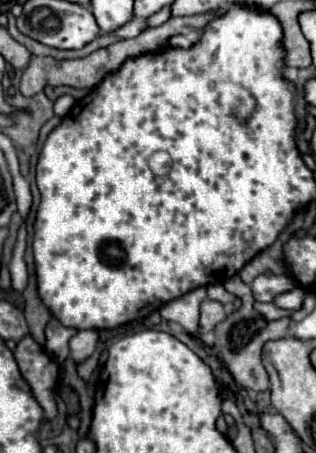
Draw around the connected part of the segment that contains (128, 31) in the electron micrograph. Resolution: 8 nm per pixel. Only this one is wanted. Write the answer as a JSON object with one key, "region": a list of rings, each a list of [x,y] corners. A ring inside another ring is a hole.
{"region":[[[135,17],[133,21],[129,21],[123,29],[119,29],[119,33],[113,33],[113,35],[119,35],[121,39],[127,39],[127,37],[137,37],[143,29],[147,29],[147,21],[143,17]]]}

